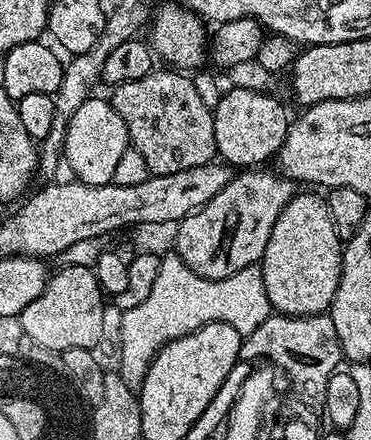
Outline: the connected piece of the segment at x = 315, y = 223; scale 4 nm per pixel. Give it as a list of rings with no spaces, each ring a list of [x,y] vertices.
[[[296,192],[281,215],[277,215],[273,235],[269,235],[269,243],[265,243],[261,262],[265,295],[269,295],[272,310],[284,317],[312,317],[327,313],[333,295],[337,295],[344,242],[339,240],[326,200],[315,193],[318,192]]]

